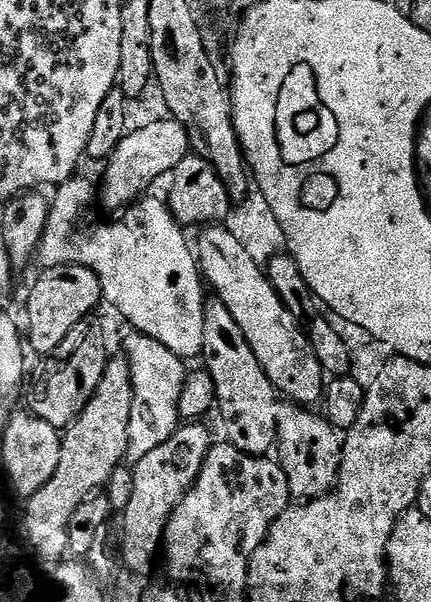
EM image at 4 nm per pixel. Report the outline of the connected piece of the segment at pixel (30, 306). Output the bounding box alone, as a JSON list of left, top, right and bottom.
[24,263,103,357]

